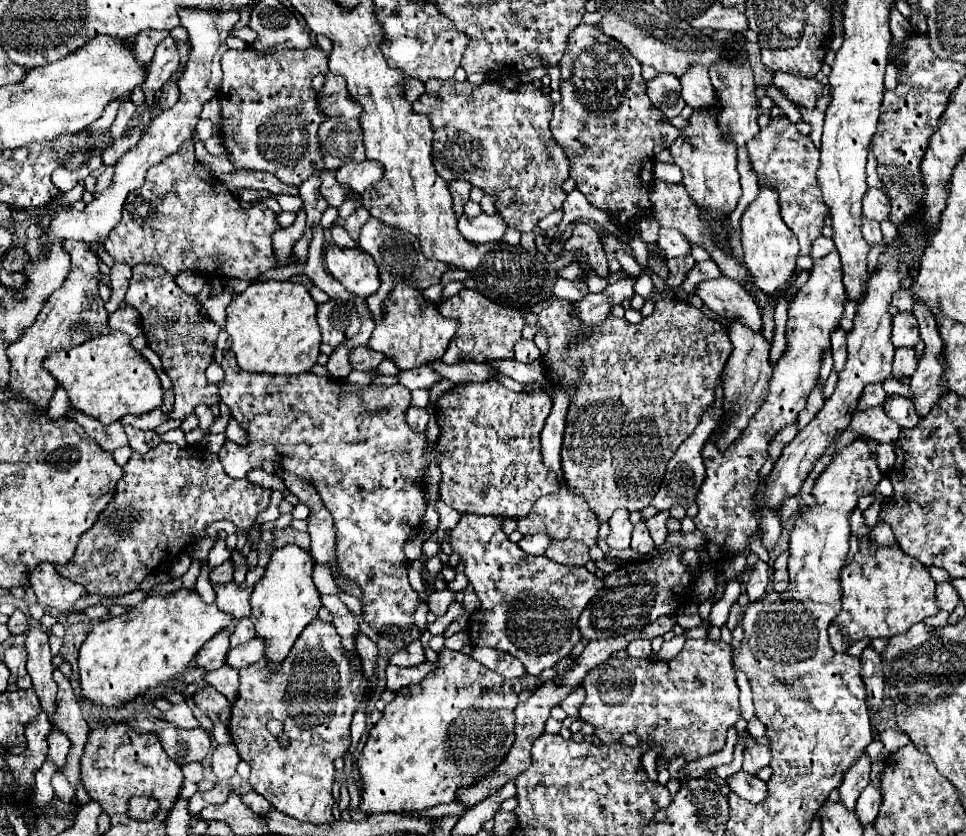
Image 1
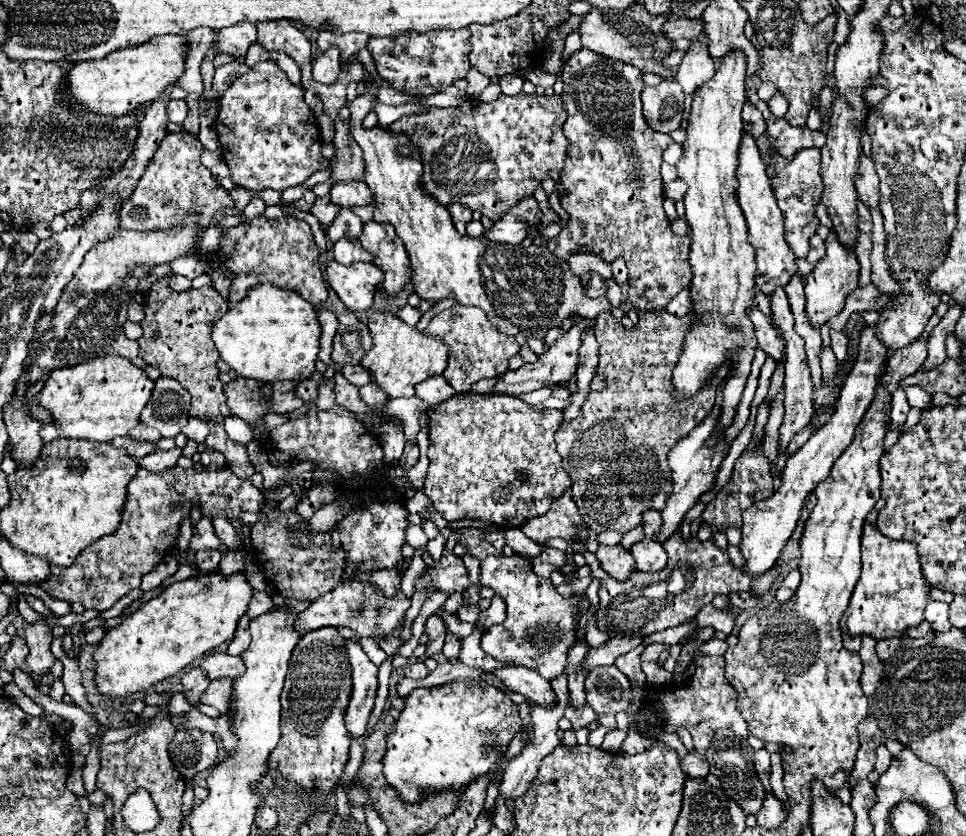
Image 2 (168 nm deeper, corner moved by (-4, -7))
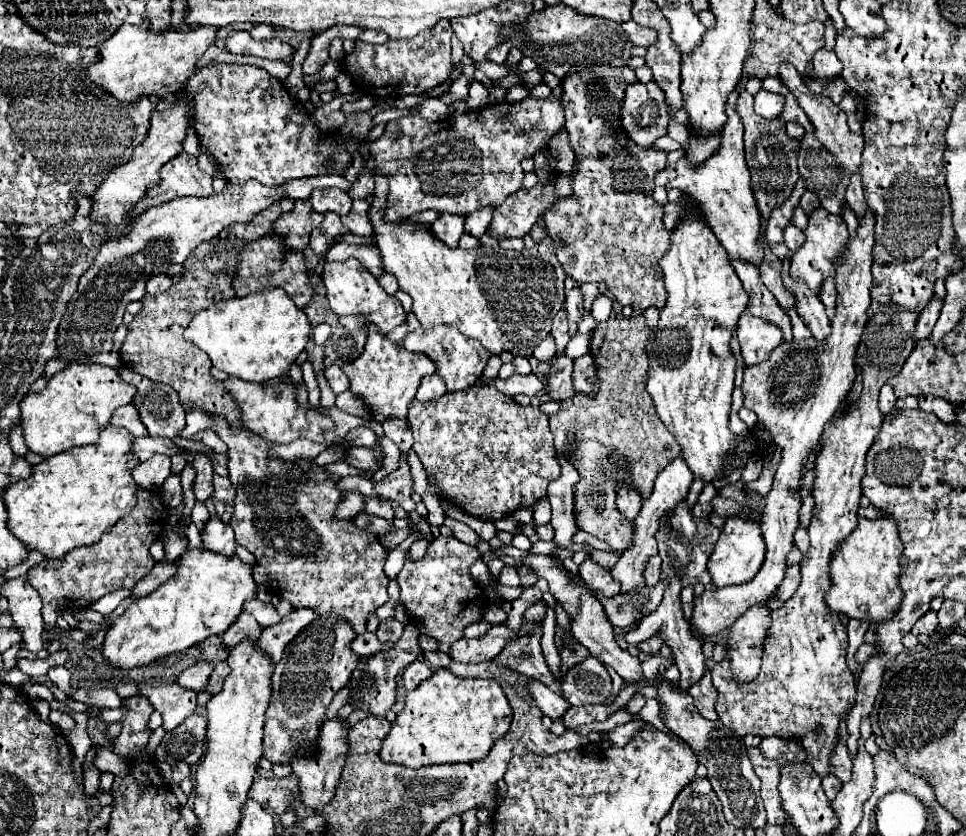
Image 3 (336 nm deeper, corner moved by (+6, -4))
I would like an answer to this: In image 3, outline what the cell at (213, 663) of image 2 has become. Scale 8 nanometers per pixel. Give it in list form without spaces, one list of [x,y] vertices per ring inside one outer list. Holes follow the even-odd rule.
[[[197,662],[197,664],[193,664],[191,668],[187,668],[187,670],[183,670],[183,672],[179,674],[177,684],[179,684],[181,688],[185,688],[185,690],[201,692],[201,690],[205,690],[209,676],[211,676],[211,666],[209,666],[209,662]]]

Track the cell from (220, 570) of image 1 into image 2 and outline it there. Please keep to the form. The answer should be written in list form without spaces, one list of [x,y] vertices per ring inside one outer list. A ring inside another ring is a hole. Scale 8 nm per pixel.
[[[229,551],[221,563],[219,563],[219,573],[221,575],[231,575],[231,573],[237,573],[237,571],[243,571],[243,553],[239,551]]]

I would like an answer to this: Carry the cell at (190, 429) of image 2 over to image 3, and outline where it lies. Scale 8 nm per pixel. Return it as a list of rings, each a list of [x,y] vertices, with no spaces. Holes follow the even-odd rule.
[[[201,408],[187,410],[187,426],[181,432],[183,440],[195,436],[201,428],[211,428],[225,444],[229,452],[229,480],[237,490],[235,496],[235,514],[231,518],[231,528],[235,530],[235,538],[239,546],[245,546],[253,556],[257,556],[257,564],[267,568],[271,592],[279,598],[291,602],[293,608],[311,608],[319,616],[337,614],[347,618],[357,634],[365,632],[367,614],[377,610],[389,600],[387,584],[389,578],[383,572],[387,550],[381,546],[379,536],[371,534],[355,526],[353,520],[337,520],[335,510],[343,500],[343,490],[337,488],[339,476],[331,476],[325,466],[313,462],[313,458],[297,458],[293,462],[285,462],[277,456],[271,456],[271,442],[249,432],[239,430],[233,432],[225,418],[213,416]],[[241,492],[261,492],[251,500],[249,512],[247,504],[241,504]]]

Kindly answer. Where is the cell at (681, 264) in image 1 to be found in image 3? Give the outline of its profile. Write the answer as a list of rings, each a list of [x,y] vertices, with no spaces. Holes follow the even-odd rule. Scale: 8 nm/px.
[[[595,66],[593,70],[583,70],[579,74],[563,78],[561,102],[565,108],[565,128],[575,150],[579,172],[573,180],[573,200],[561,200],[561,204],[555,204],[551,212],[545,212],[545,228],[547,234],[557,240],[557,244],[565,244],[563,248],[557,248],[557,258],[573,280],[577,280],[579,284],[605,282],[609,292],[621,306],[631,306],[639,312],[649,306],[655,306],[659,310],[665,308],[665,284],[659,260],[669,250],[671,232],[663,226],[663,208],[651,196],[655,174],[665,168],[667,154],[655,148],[639,148],[625,136],[625,132],[621,132],[619,124],[619,110],[625,86],[635,82],[637,76],[627,66]]]

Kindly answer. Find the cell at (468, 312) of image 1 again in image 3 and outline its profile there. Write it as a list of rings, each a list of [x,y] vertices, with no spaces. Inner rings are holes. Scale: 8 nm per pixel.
[[[417,328],[415,332],[405,336],[405,348],[409,352],[419,352],[425,354],[433,360],[437,374],[445,380],[447,390],[455,392],[455,390],[465,390],[473,384],[479,382],[483,368],[489,360],[489,352],[485,352],[485,348],[481,348],[481,344],[477,344],[475,340],[469,340],[467,336],[461,336],[461,332],[455,332],[455,328]]]

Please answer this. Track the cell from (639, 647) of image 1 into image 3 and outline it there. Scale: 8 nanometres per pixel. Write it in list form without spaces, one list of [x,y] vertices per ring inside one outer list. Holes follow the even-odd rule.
[[[655,634],[653,638],[649,638],[649,640],[641,642],[641,644],[639,644],[639,650],[641,650],[641,652],[645,652],[645,654],[657,654],[657,652],[659,652],[659,648],[661,648],[661,644],[663,644],[661,636],[659,636],[659,634]]]

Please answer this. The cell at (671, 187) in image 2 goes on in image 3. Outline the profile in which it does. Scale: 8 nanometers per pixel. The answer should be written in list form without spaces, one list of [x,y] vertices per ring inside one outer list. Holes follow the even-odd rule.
[[[727,104],[725,106],[727,122],[721,130],[721,144],[711,158],[703,164],[691,164],[689,160],[681,158],[675,164],[675,180],[669,182],[671,188],[677,188],[689,194],[703,212],[703,218],[717,240],[723,244],[729,256],[741,256],[745,260],[761,260],[763,252],[757,248],[759,236],[759,212],[749,188],[749,170],[745,166],[745,152],[743,152],[743,124],[737,112]]]

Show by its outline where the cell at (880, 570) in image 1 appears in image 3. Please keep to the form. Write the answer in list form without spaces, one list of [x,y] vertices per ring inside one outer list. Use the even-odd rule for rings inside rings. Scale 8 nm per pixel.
[[[889,516],[875,520],[859,518],[857,528],[831,554],[831,588],[825,594],[827,606],[835,614],[847,614],[857,620],[889,620],[897,612],[897,600],[901,600],[901,586],[897,586],[901,548],[897,524]]]

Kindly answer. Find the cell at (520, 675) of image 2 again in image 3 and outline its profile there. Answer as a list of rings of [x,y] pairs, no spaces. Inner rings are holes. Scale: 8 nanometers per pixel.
[[[533,678],[529,680],[529,692],[537,700],[537,706],[541,708],[541,712],[553,720],[563,718],[565,712],[571,708],[569,704],[565,704],[565,700],[559,694],[551,692],[543,682],[537,682]]]

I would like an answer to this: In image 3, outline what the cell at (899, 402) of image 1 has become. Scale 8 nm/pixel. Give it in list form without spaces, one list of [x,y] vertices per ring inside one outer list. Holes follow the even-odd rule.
[[[885,384],[885,386],[881,388],[881,394],[879,394],[879,410],[881,410],[883,414],[889,414],[889,412],[895,408],[895,402],[897,402],[897,398],[895,398],[895,394],[893,394],[893,388],[891,388],[889,384]]]

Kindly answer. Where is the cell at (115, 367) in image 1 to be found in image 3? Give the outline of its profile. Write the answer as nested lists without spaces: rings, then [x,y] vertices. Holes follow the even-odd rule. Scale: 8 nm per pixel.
[[[69,364],[57,372],[45,390],[27,394],[21,402],[21,428],[31,452],[49,458],[73,446],[85,446],[99,440],[99,430],[109,424],[113,412],[133,400],[135,386],[125,384],[115,368],[99,364]]]

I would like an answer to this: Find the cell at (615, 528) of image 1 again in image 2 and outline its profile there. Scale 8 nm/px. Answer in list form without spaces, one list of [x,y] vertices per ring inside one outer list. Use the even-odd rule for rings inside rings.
[[[621,543],[617,545],[601,545],[597,549],[597,559],[601,561],[601,567],[613,577],[613,579],[627,579],[631,571],[635,569],[635,559],[629,549],[625,549]]]

